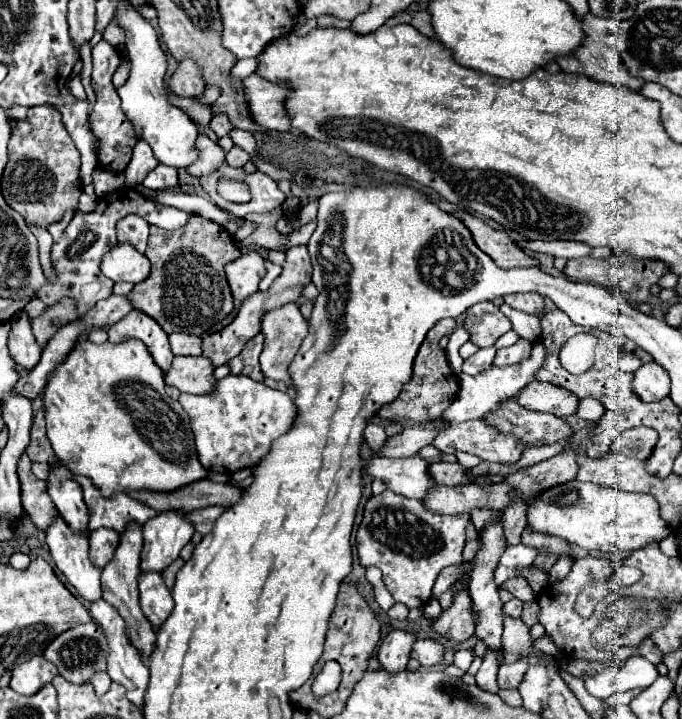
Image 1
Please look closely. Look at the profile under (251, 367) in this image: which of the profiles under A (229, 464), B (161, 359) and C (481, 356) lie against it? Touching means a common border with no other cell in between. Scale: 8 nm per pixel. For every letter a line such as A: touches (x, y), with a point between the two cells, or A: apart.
A: touches (247, 376)
B: apart
C: apart

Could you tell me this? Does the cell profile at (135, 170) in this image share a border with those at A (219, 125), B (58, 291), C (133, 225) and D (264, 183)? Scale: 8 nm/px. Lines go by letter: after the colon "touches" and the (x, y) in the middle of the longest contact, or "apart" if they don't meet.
A: apart
B: touches (131, 188)
C: apart
D: apart

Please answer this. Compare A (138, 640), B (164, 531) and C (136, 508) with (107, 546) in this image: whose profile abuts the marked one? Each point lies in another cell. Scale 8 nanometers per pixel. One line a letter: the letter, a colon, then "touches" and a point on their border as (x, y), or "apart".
A: touches (114, 552)
B: apart
C: touches (106, 527)

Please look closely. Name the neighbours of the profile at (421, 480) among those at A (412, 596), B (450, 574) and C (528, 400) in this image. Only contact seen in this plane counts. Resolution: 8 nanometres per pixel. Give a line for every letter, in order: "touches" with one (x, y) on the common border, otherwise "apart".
A: touches (402, 494)
B: apart
C: apart

